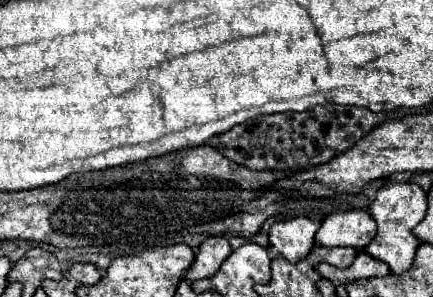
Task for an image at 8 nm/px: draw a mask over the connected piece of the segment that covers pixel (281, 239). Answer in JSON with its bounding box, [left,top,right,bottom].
[268,216,320,262]

